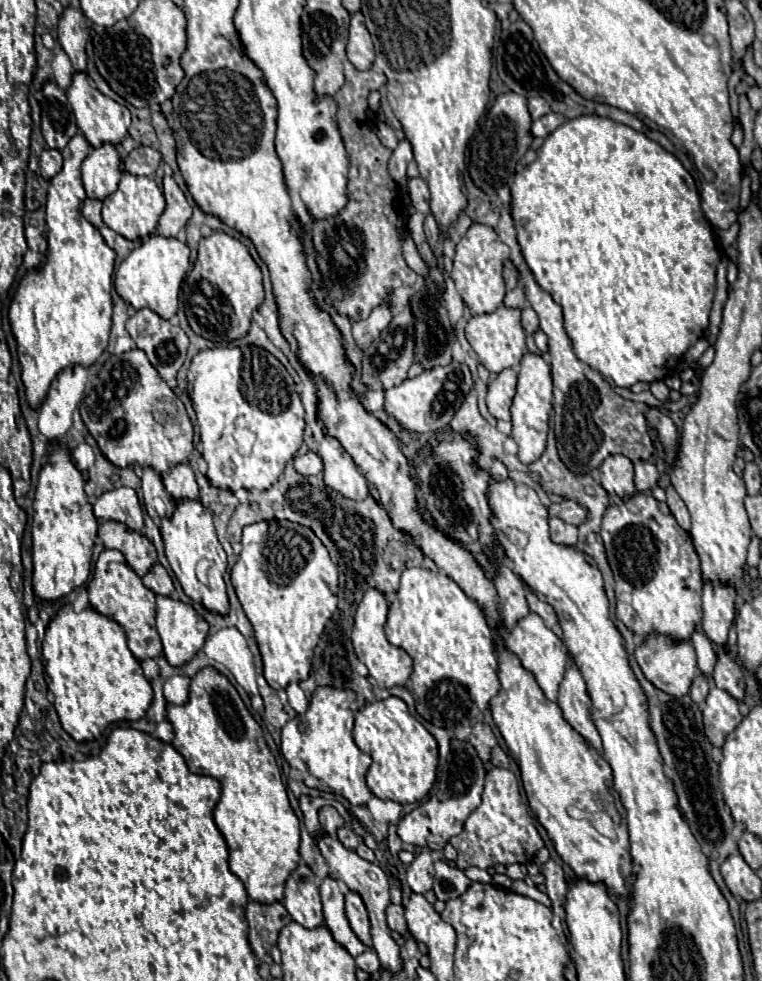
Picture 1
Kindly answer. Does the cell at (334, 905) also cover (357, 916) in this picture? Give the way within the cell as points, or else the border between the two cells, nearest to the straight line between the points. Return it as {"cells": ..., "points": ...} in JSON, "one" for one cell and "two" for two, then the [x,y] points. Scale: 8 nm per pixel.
{"cells":"two","points":[[345,892],[345,911],[348,922],[354,934],[360,939],[362,944],[367,946],[367,949]]}

